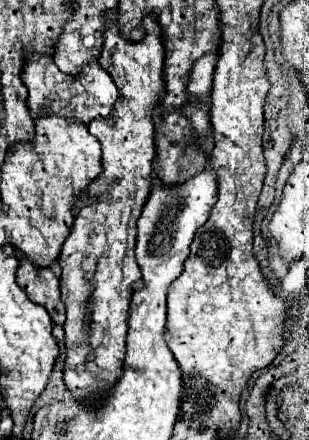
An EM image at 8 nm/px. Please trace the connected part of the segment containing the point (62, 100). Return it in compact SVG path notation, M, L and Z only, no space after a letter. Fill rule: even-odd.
M25 49L23 53L25 53L25 67L23 67L21 79L29 89L27 105L29 105L31 117L37 117L41 107L47 107L59 115L69 115L71 111L75 111L73 115L85 123L89 123L95 117L107 117L111 113L113 103L119 97L119 91L113 85L113 79L109 77L109 73L101 67L99 59L83 65L77 75L65 75L61 69L57 69L51 55L37 53L33 49Z

